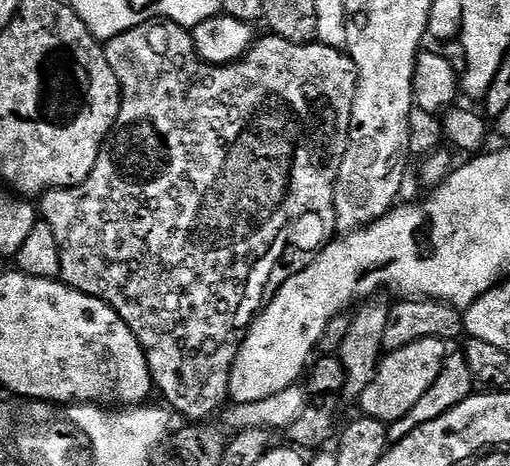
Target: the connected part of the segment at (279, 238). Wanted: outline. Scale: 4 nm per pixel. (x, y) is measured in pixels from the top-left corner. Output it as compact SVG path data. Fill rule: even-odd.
M152 18L107 39L103 43L104 55L106 60L110 60L110 68L114 68L114 76L118 76L120 85L120 111L116 126L104 141L90 176L81 186L49 190L38 202L39 213L43 221L54 228L54 236L62 252L60 278L75 290L102 300L122 316L148 355L155 389L158 394L160 390L161 396L169 402L167 405L173 411L176 409L184 420L211 419L208 417L225 405L236 354L253 318L265 305L270 287L281 286L290 272L306 268L325 245L333 241L338 230L336 181L348 151L348 133L356 95L356 66L343 49L326 46L316 40L296 44L280 37L267 37L257 37L244 57L224 65L204 62L196 54L189 27L179 26L165 18Z

